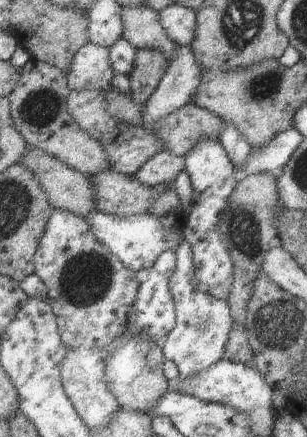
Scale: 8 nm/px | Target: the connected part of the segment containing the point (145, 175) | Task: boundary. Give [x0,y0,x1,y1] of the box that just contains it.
[134,151,185,186]

